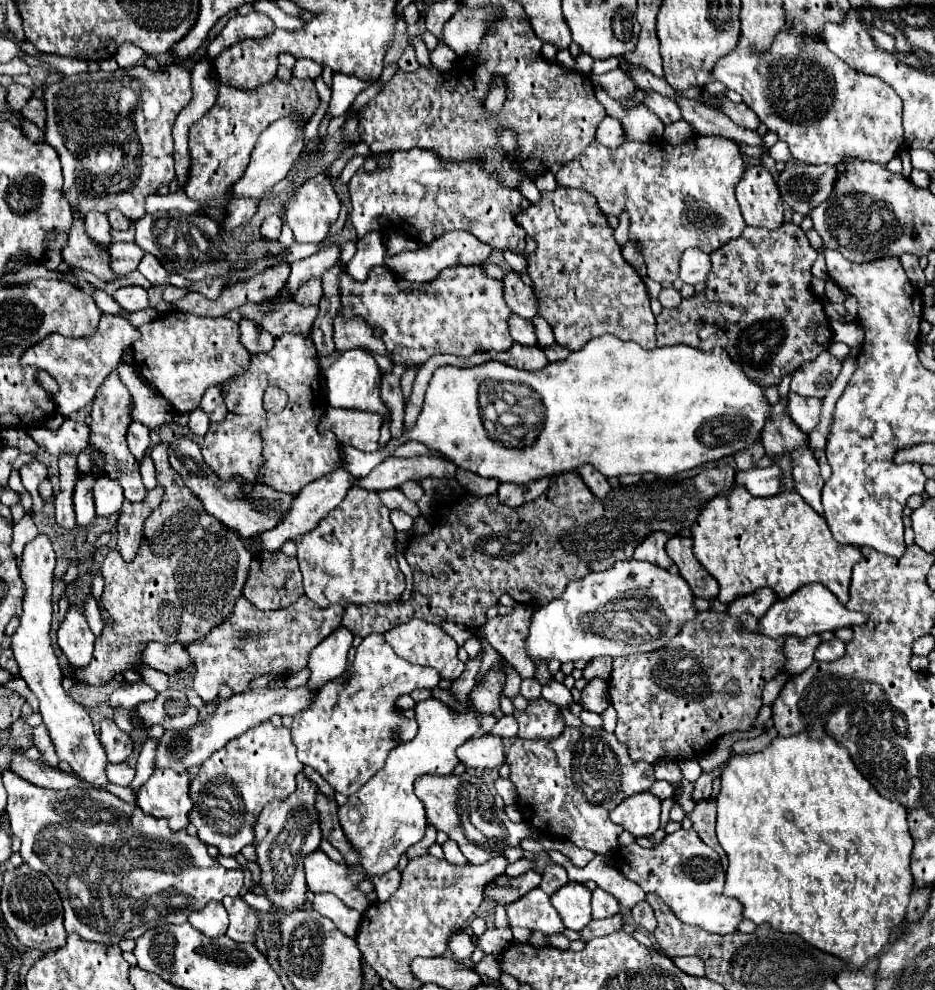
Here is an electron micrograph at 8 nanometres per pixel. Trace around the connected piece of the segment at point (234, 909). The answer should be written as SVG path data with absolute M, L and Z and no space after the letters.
M224 898L222 900L228 916L230 916L230 926L228 926L228 936L234 938L236 942L250 942L254 944L254 932L258 928L258 920L254 910L242 900L242 898Z

